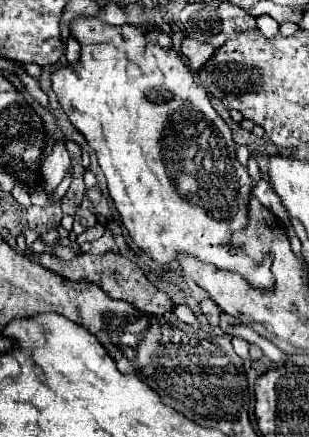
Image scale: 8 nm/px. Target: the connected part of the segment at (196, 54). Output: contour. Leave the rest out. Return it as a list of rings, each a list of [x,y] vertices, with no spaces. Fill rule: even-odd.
[[[183,39],[183,47],[181,47],[185,59],[189,61],[189,65],[193,67],[193,71],[201,71],[201,67],[215,55],[215,47],[209,43],[201,43],[197,39]]]

